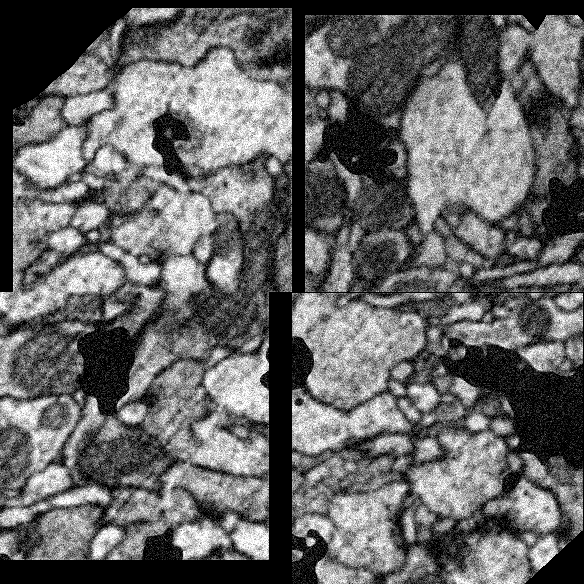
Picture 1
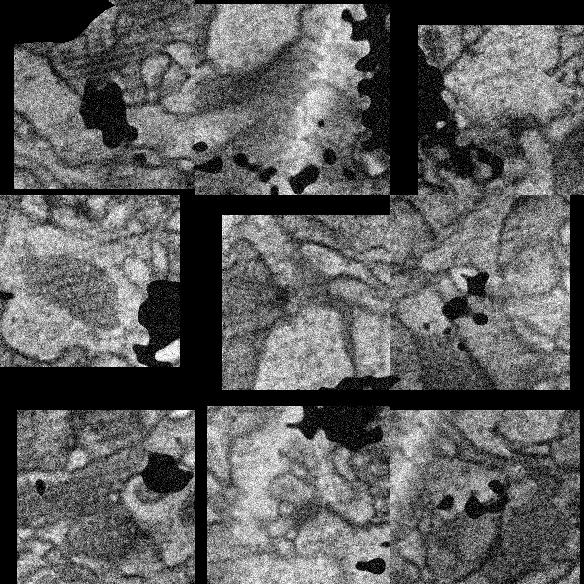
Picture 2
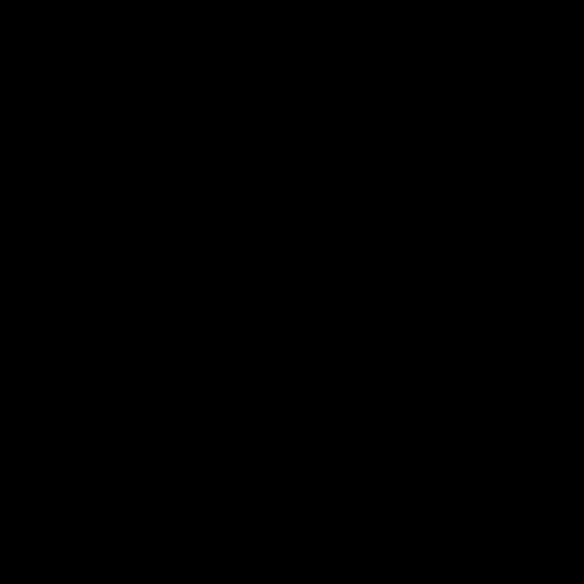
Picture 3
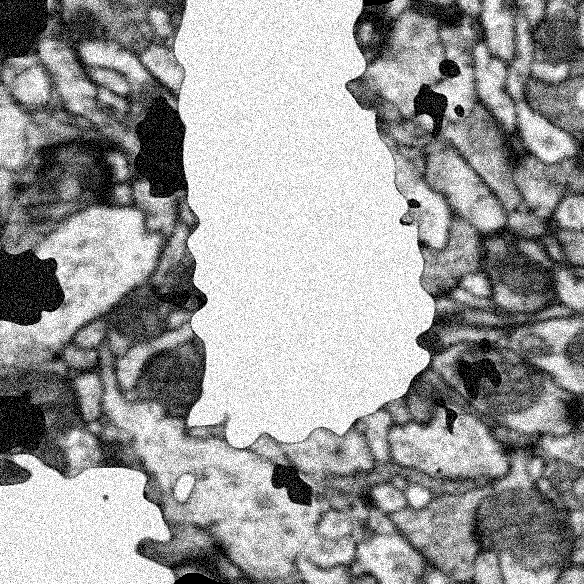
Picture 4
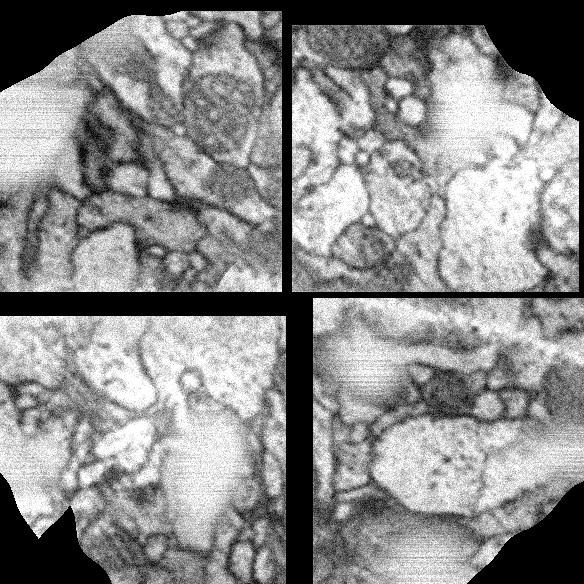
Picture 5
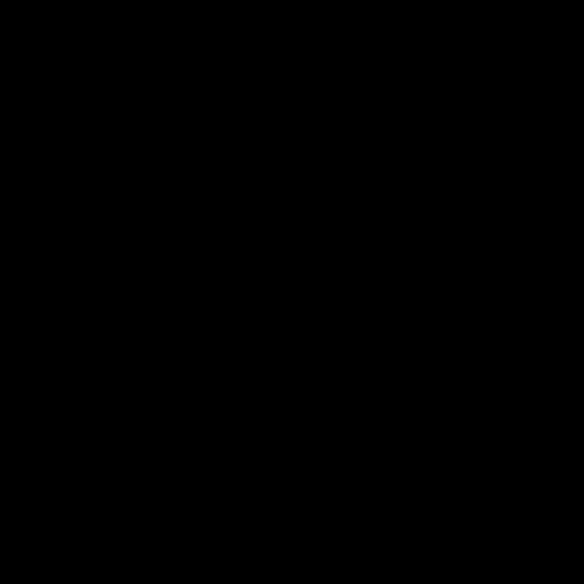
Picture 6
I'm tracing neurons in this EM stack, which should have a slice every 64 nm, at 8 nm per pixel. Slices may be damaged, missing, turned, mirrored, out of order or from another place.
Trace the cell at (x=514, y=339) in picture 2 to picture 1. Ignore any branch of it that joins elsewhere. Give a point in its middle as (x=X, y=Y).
(x=215, y=492)

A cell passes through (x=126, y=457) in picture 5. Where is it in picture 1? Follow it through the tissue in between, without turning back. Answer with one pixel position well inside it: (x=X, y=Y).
(x=475, y=422)

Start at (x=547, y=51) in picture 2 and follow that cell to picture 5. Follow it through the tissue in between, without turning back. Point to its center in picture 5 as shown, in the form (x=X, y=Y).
(x=307, y=117)

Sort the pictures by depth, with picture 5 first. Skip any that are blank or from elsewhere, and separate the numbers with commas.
5, 4, 1, 2

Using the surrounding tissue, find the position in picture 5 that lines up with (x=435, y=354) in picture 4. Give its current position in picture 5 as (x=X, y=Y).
(x=237, y=170)

